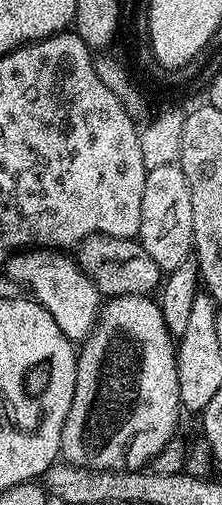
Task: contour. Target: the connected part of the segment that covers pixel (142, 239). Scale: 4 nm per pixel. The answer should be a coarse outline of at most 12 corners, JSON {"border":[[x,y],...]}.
{"border":[[179,164],[148,170],[138,240],[164,275],[193,250]]}

